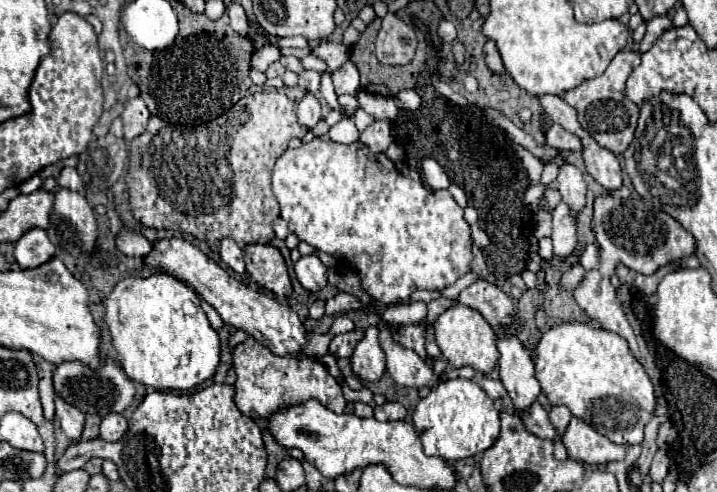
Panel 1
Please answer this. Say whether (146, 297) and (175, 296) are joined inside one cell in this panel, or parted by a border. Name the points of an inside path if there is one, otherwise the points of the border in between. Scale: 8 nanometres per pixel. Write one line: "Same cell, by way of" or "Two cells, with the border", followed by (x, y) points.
Same cell, by way of (161, 301)

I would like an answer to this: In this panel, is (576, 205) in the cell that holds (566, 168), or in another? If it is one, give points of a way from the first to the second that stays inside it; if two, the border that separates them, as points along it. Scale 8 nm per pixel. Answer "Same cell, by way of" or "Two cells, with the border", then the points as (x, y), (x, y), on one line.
Same cell, by way of (572, 187)

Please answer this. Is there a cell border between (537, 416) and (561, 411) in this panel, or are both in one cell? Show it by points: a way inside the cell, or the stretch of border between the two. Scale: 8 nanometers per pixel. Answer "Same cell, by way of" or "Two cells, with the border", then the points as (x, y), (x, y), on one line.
Two cells, with the border (548, 410), (550, 422), (553, 424), (553, 427), (557, 430), (557, 433), (561, 437)

